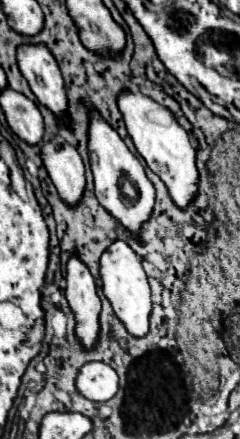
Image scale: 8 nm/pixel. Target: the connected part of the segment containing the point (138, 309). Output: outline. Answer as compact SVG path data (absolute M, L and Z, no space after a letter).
M116 240L100 258L100 280L102 280L102 292L112 304L114 314L118 320L126 326L126 330L140 338L148 334L150 328L150 312L152 312L152 300L150 300L150 286L146 272L142 268L140 258L134 254L134 250L128 246L128 242Z

